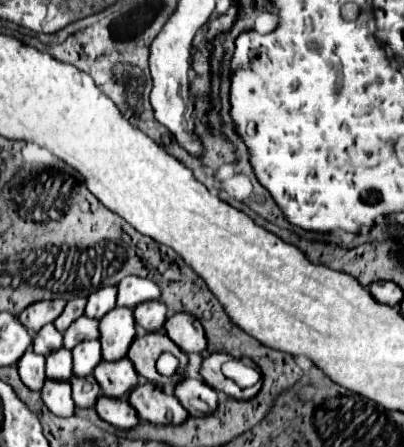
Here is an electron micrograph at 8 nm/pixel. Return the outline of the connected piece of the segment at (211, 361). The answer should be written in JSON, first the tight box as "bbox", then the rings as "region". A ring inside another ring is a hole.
{"bbox":[201,353,259,399],"region":[[[211,353],[207,357],[203,357],[203,363],[201,363],[201,377],[203,381],[213,387],[215,391],[223,391],[227,393],[229,397],[233,399],[251,399],[257,395],[259,391],[259,385],[253,385],[253,387],[247,387],[247,389],[241,389],[239,385],[235,385],[231,379],[227,379],[223,373],[221,373],[221,365],[225,361],[229,361],[231,355],[227,353]]]}

